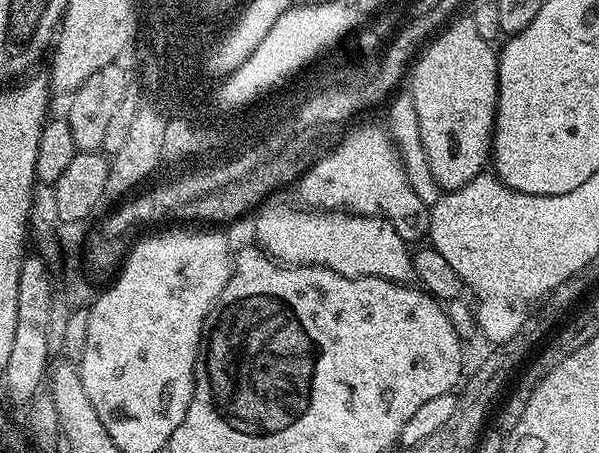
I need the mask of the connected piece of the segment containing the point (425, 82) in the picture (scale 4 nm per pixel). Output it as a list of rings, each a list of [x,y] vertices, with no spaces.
[[[468,18],[457,20],[443,27],[421,49],[408,72],[408,91],[412,102],[416,102],[424,154],[428,154],[432,178],[436,178],[444,190],[459,188],[483,175],[485,168],[482,167],[485,164],[487,167],[492,156],[494,119],[498,109],[495,45],[480,38],[476,26]]]

